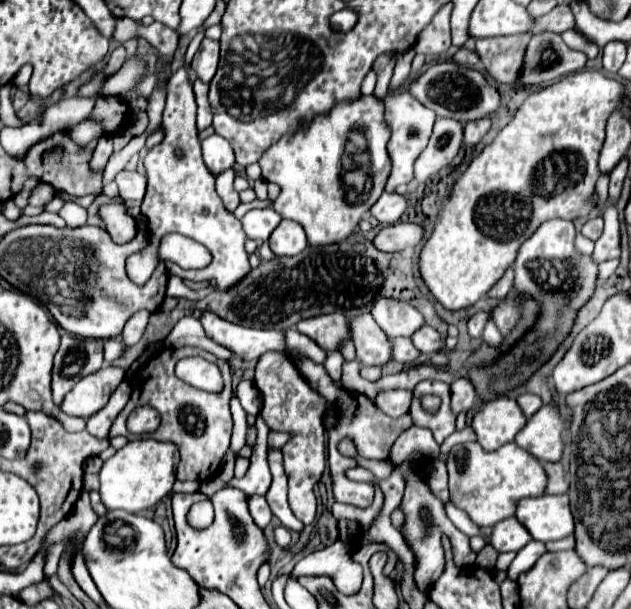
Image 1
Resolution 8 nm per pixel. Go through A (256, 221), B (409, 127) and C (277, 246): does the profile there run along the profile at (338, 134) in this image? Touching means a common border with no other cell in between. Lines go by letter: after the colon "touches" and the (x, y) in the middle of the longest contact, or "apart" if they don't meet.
A: touches (276, 212)
B: touches (386, 145)
C: touches (300, 225)

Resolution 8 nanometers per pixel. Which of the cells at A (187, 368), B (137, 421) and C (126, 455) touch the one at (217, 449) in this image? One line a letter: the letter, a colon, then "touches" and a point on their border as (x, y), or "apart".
A: touches (193, 385)
B: touches (133, 411)
C: touches (176, 447)

